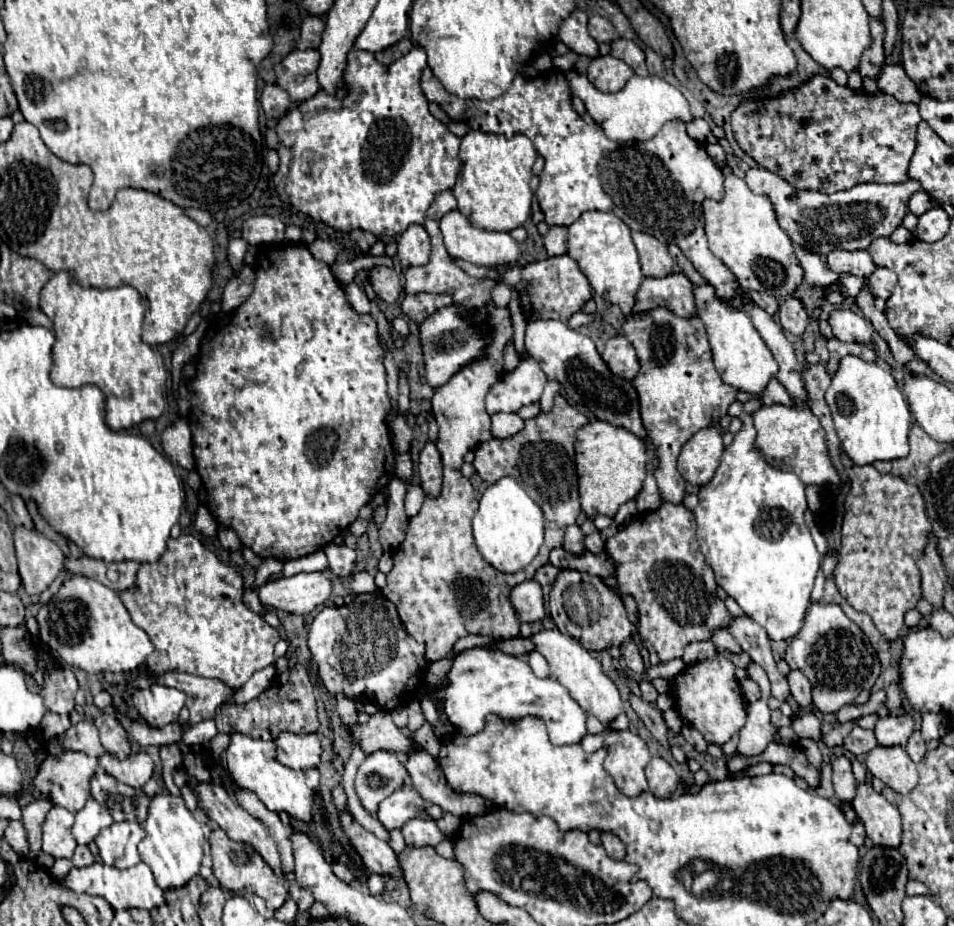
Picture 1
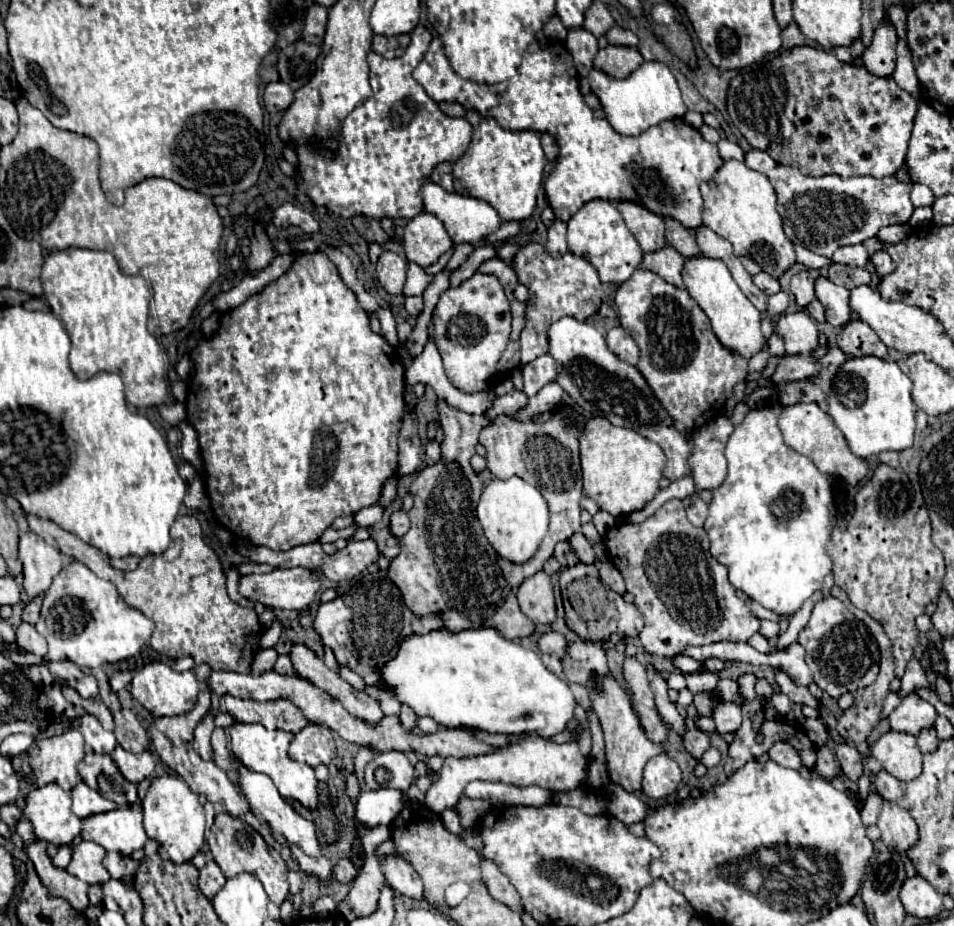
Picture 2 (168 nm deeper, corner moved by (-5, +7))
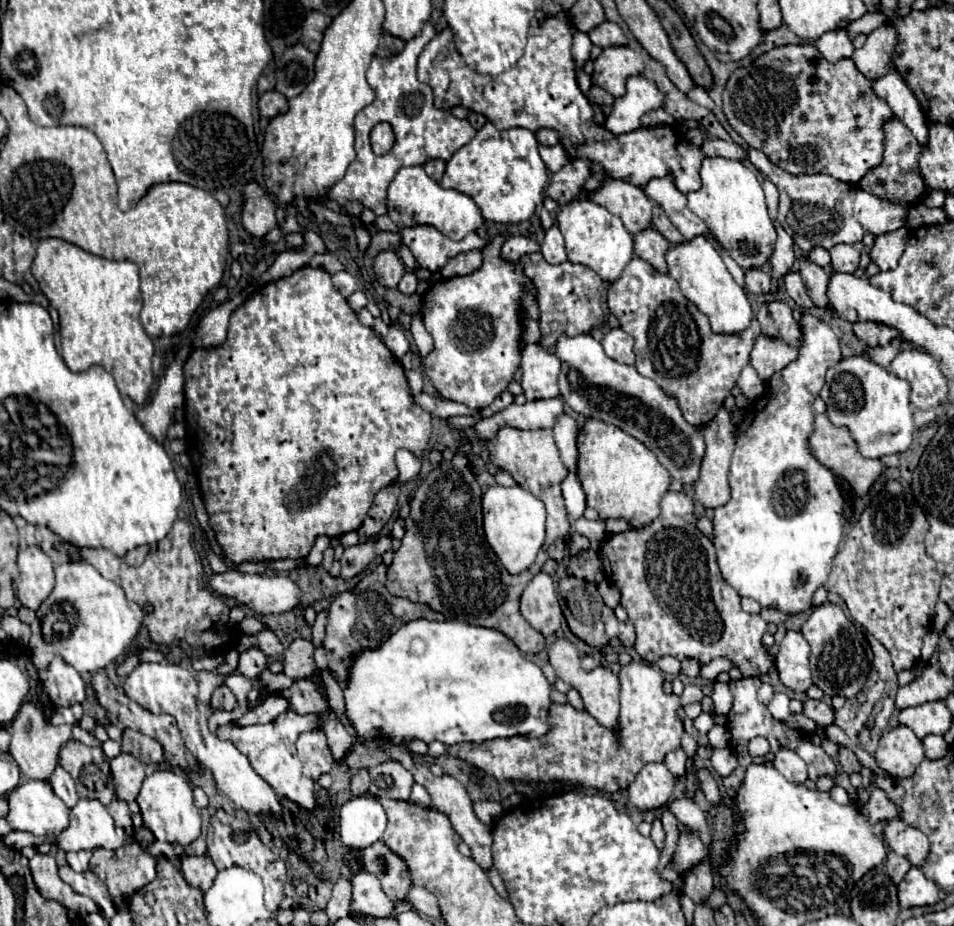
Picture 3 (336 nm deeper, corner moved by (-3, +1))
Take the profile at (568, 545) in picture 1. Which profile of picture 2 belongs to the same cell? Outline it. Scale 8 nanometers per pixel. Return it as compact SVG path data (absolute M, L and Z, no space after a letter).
M575 532L569 538L569 544L573 546L573 550L577 552L577 556L579 556L581 562L585 562L585 564L593 564L595 562L595 552L591 548L591 542L585 538L583 532Z

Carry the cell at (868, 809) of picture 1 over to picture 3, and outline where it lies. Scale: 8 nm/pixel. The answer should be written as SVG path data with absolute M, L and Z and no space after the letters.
M889 820L883 830L883 836L889 848L899 856L907 858L913 866L925 864L929 856L929 840L921 830L907 826L903 820Z

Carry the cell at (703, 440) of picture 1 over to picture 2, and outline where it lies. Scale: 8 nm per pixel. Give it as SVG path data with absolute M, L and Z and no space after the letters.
M719 416L693 434L693 450L689 456L691 474L697 490L715 490L727 476L725 444L733 432L729 418Z

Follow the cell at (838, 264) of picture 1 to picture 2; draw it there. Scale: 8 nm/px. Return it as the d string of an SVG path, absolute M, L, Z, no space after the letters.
M855 244L855 246L841 246L833 258L833 262L837 264L847 264L847 266L865 266L869 260L869 252L863 244Z

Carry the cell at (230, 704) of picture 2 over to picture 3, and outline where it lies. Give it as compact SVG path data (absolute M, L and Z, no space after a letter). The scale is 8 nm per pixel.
M225 684L215 688L215 692L211 694L211 706L215 710L233 710L235 708L235 696L233 696L233 692Z

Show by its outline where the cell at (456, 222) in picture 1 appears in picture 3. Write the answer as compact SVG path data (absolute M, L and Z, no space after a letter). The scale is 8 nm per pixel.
M405 166L391 180L387 190L387 216L399 228L417 224L435 226L451 240L463 240L469 232L475 232L483 224L483 216L469 196L457 190L443 190L435 180L425 174L423 166Z

